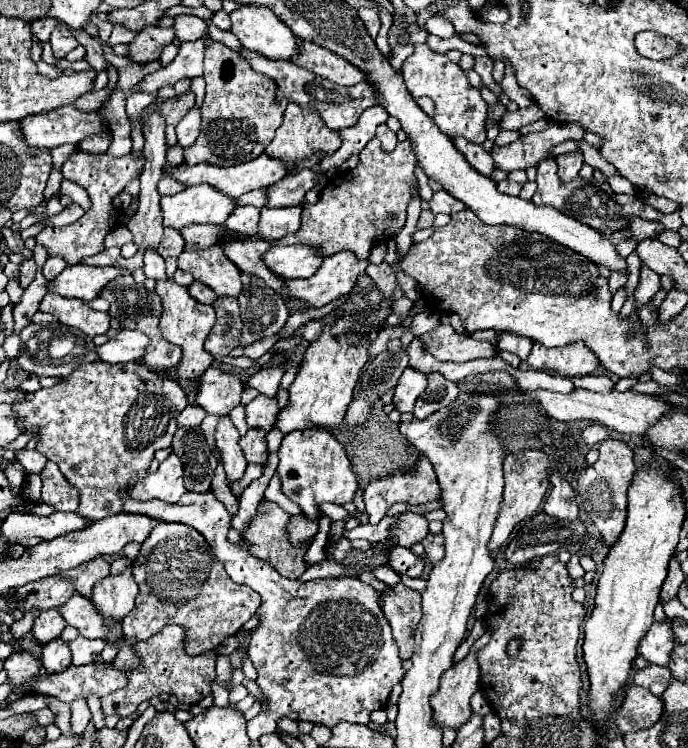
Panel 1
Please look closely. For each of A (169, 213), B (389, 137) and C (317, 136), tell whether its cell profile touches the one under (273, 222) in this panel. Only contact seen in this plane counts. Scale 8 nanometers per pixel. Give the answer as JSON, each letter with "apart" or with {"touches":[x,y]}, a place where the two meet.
{"A":"apart","B":"apart","C":"apart"}

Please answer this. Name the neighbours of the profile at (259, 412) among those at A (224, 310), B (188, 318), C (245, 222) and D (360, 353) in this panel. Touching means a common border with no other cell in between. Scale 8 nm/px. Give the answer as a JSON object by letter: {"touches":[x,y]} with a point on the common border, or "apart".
{"A":"apart","B":"apart","C":"apart","D":{"touches":[275,419]}}

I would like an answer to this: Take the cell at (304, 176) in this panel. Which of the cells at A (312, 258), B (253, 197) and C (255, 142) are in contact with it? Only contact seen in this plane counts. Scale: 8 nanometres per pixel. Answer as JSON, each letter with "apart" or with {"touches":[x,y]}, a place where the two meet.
{"A":"apart","B":{"touches":[266,197]},"C":"apart"}

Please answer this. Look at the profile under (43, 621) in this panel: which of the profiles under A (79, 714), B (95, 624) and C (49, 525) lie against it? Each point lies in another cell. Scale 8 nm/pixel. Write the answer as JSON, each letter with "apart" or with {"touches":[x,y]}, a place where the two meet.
{"A":"apart","B":{"touches":[62,615]},"C":"apart"}

